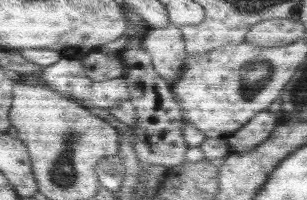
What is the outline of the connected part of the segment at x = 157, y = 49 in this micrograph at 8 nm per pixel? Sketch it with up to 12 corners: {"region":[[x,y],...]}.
{"region":[[180,28],[148,29],[142,45],[173,84],[187,58]]}

